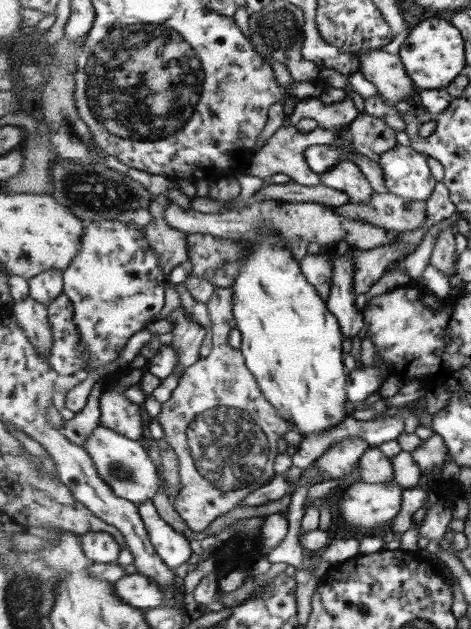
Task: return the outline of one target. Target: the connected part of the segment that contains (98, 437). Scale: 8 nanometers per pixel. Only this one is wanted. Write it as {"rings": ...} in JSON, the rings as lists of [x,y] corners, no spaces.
{"rings":[[[100,426],[84,446],[94,457],[102,478],[107,479],[110,486],[113,486],[114,490],[121,495],[121,498],[140,504],[153,501],[158,496],[158,492],[162,488],[160,471],[156,466],[156,460],[150,456],[150,452],[140,444],[140,441],[132,440],[112,428]]]}

